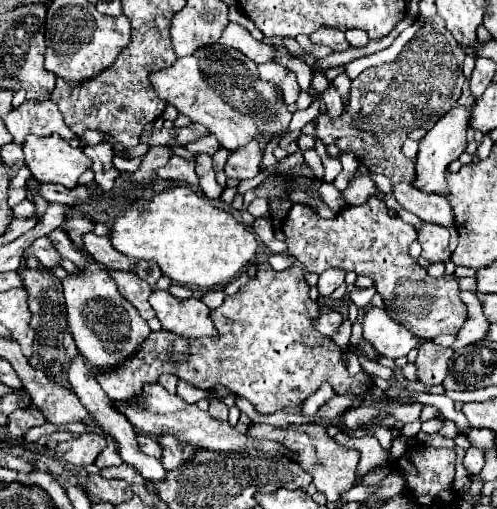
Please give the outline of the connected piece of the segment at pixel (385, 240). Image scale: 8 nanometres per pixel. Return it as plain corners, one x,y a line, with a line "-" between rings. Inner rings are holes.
370,196
360,206
346,206
330,220
320,220
318,214
308,204
294,204
284,220
282,232
286,234
288,254
296,262
300,262
300,266
306,272
322,274
326,268
344,268
344,270
354,270
356,274
370,276
374,280
376,290
382,294
386,302
388,314
424,340
434,340
440,334
456,334
466,322
466,306
458,298
460,290
458,290
458,282
454,280
454,276
446,276
444,280
428,276
428,272
408,252
410,244
418,236
416,230
410,224
404,224
404,220
400,218
392,218
388,214
386,204
378,196

